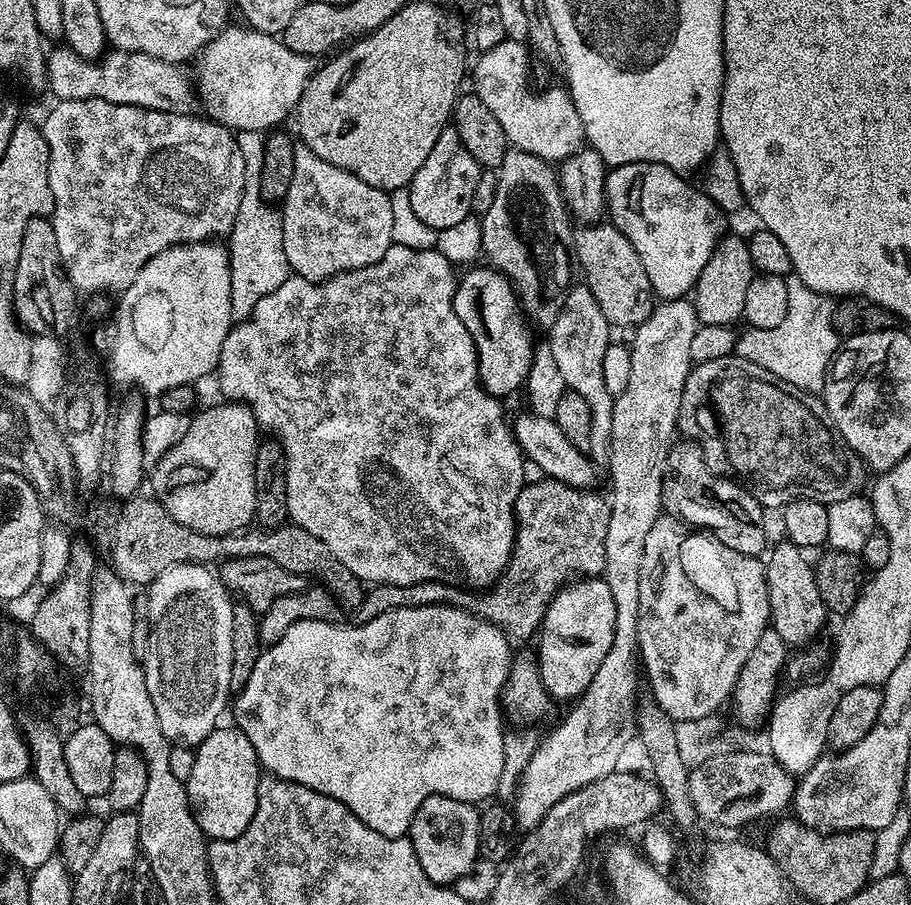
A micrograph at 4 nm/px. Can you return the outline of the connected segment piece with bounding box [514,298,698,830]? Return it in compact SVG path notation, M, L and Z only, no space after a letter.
M681 298L678 300L666 300L655 305L653 312L645 320L639 321L635 325L636 337L630 340L630 382L626 382L626 390L622 390L620 396L614 399L614 422L610 425L610 458L608 459L608 470L612 474L612 496L610 495L610 526L606 526L606 562L602 578L606 582L606 586L610 586L610 595L614 598L614 642L610 646L610 650L606 653L606 659L602 661L602 666L598 666L598 674L594 674L594 682L590 682L590 686L584 691L581 696L571 705L572 708L564 716L564 721L549 734L545 740L541 739L536 747L533 756L530 758L524 772L520 776L519 785L515 791L514 802L514 820L517 825L520 824L524 830L529 830L537 827L543 820L543 816L547 814L556 802L562 801L568 794L573 794L580 787L588 786L592 782L597 782L600 778L605 778L611 772L615 772L621 767L620 759L624 756L624 751L628 748L628 743L633 742L637 735L636 729L636 709L638 705L638 697L636 691L639 690L640 684L642 688L642 661L640 659L640 643L638 642L638 582L642 578L642 553L646 550L646 538L650 535L650 530L654 527L654 522L662 515L664 503L662 502L662 478L666 470L666 458L670 454L674 443L674 437L677 435L678 425L680 422L680 403L682 402L682 390L686 386L686 378L689 372L694 367L694 359L692 360L692 343L696 340L696 328L698 329L698 321L696 319L696 308L692 305L691 299Z

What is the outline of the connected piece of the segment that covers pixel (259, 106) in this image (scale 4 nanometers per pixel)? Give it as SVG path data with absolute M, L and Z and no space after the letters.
M233 26L225 27L224 31L218 33L218 35L216 35L212 41L210 41L209 44L207 44L206 47L204 47L200 53L198 53L198 59L195 61L195 64L197 63L196 76L194 72L194 84L198 89L198 100L202 105L202 108L204 104L205 110L209 112L205 113L207 113L207 115L211 117L215 123L223 124L225 128L231 130L233 133L252 134L248 132L260 132L259 134L264 134L269 130L275 129L277 126L283 125L280 123L282 123L287 116L289 119L289 117L295 113L298 102L302 98L302 94L308 85L308 80L312 76L312 73L316 71L318 64L313 57L303 56L302 54L294 54L294 50L290 50L290 46L286 46L283 39L271 36L265 32L259 32L258 30L254 30L253 28L247 26L239 26L240 28L232 27Z

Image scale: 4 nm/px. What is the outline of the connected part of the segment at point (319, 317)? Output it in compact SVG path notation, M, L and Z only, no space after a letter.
M393 244L391 248L386 250L386 254L382 254L382 258L378 262L374 262L370 266L362 266L349 272L343 272L322 282L310 282L306 278L292 274L289 275L286 282L282 282L282 286L278 286L278 290L274 290L274 294L266 294L266 298L262 298L262 302L258 302L258 306L254 306L254 310L249 314L247 320L233 323L231 330L226 334L226 342L222 342L222 354L218 365L220 392L224 395L221 397L228 402L239 402L248 405L252 409L257 425L265 433L271 434L275 439L279 440L280 445L284 448L286 502L288 503L289 521L299 526L302 530L310 530L310 534L314 534L314 538L320 539L321 542L326 542L326 546L330 549L330 554L334 554L334 558L338 558L338 562L342 562L342 566L346 566L346 570L350 570L350 574L354 574L368 586L378 584L414 586L418 582L433 580L434 582L459 586L464 590L480 590L485 586L495 584L500 575L504 573L504 567L507 566L508 559L512 556L512 547L516 541L516 499L525 486L522 478L522 466L526 457L515 440L509 417L504 417L504 408L500 405L503 403L497 397L490 395L480 385L480 371L478 370L474 338L470 338L470 330L466 330L466 326L462 326L462 318L458 318L458 314L454 314L454 294L456 293L458 276L457 273L454 274L452 272L455 272L454 265L442 253L436 251L435 248L414 250L410 246Z

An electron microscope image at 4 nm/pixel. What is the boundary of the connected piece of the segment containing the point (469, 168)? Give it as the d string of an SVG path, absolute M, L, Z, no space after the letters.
M449 126L438 134L438 142L430 149L426 162L422 162L418 174L414 174L407 190L410 194L410 206L414 206L414 214L426 222L426 226L437 230L446 226L454 226L462 222L472 211L472 199L476 196L476 187L480 184L482 169L479 162L462 146L462 138L458 138L458 130Z

